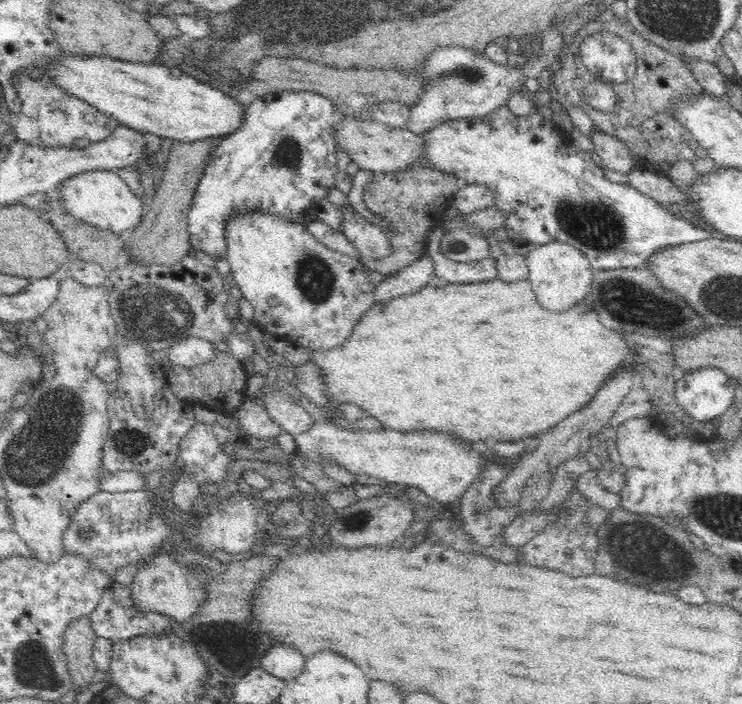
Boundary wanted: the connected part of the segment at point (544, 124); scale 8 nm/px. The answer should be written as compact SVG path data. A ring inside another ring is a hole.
M504 105L488 116L447 120L421 136L425 142L425 158L436 170L455 175L463 184L482 184L493 192L494 206L503 210L506 217L507 239L516 246L539 246L554 241L568 243L588 257L594 271L604 272L620 268L647 269L647 260L661 248L712 237L690 221L676 217L650 195L640 193L629 183L606 179L590 153L576 149L545 113L534 111L528 116L518 116Z

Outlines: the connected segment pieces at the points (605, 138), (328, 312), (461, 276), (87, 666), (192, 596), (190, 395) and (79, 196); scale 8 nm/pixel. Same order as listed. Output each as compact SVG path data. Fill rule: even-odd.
M594 129L592 144L595 152L602 158L602 166L608 169L628 175L632 170L637 169L637 160L634 160L628 147L618 138L614 138L604 132Z
M238 209L227 220L225 239L225 257L228 259L231 273L242 296L254 307L252 320L264 334L268 332L287 344L303 346L310 352L342 346L355 329L359 318L375 303L375 285L370 281L361 261L324 246L299 221L262 211Z
M442 254L433 261L435 275L445 284L484 282L498 276L498 265L492 257L471 263L457 263Z
M91 618L72 620L64 630L63 651L66 655L67 669L76 687L88 686L97 671L93 659L93 646L96 636Z
M162 549L157 555L152 556L146 563L140 565L137 573L133 577L131 587L131 603L134 609L142 611L142 613L160 613L168 617L172 617L178 624L186 622L190 618L194 618L200 608L205 603L205 586L206 571L199 570L195 566L187 566L179 561L168 557L168 549Z
M217 351L215 357L201 365L191 367L172 364L166 374L166 390L174 393L178 398L203 405L208 409L232 414L238 409L246 398L246 380L248 372L244 369L242 361L234 358L231 352Z
M91 170L71 176L57 184L53 196L76 218L116 234L134 230L141 223L147 208L142 198L130 191L115 170Z

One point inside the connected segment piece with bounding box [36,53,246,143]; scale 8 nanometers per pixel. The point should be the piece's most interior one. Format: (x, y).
(162, 100)

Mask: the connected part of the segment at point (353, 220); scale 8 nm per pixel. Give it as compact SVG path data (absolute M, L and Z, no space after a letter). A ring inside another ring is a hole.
M348 203L341 208L341 231L346 238L359 250L362 257L379 259L392 254L390 239L382 227L370 223L356 214Z

